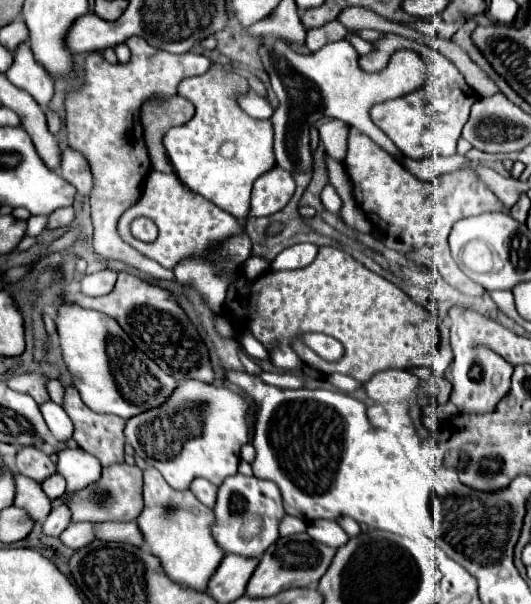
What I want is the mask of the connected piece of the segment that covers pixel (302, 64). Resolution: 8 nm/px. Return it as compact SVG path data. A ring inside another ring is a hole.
M280 38L262 40L258 48L264 70L270 76L272 90L276 92L280 106L270 118L276 130L274 136L274 156L276 164L290 170L310 170L312 168L312 152L308 130L310 124L320 120L322 116L338 118L366 136L370 136L380 148L384 148L392 156L402 156L402 152L392 144L392 140L380 132L374 122L370 122L370 108L374 104L404 96L424 84L424 76L428 74L426 62L414 51L400 50L390 59L388 66L378 74L368 74L358 66L358 52L346 39L325 45L309 55L298 54L292 46Z

